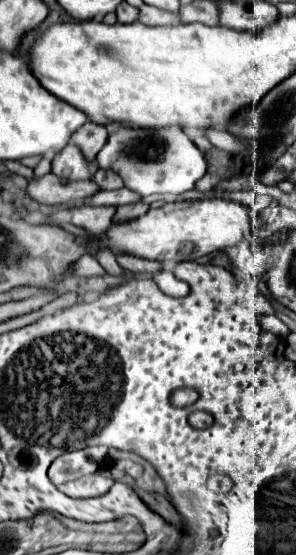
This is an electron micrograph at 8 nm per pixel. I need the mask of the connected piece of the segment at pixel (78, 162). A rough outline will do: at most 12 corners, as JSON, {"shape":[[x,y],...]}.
{"shape":[[74,144],[58,152],[52,172],[64,180],[90,180],[92,162]]}

